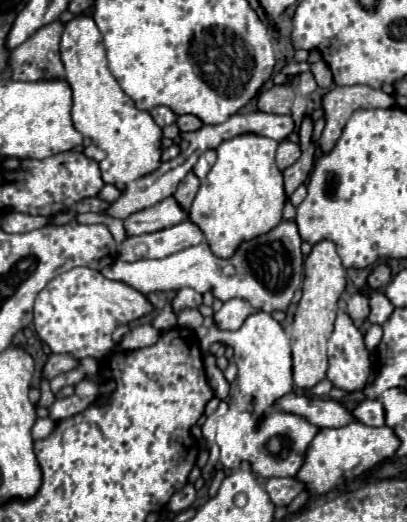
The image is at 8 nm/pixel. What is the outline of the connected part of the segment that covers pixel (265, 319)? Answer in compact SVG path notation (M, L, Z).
M256 312L248 316L248 320L242 324L236 332L224 332L218 330L214 324L208 328L208 334L204 338L204 344L210 346L214 342L224 342L226 346L234 348L234 362L238 366L238 388L244 396L252 400L252 412L256 418L266 416L266 412L274 406L274 402L288 392L292 392L292 354L290 354L290 340L282 326L268 314L268 312Z

